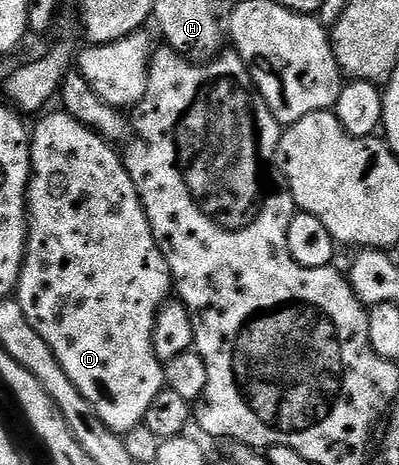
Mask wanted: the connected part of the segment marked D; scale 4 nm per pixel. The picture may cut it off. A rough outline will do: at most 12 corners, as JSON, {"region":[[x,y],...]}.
{"region":[[32,125],[16,300],[112,431],[172,293],[113,144]]}

